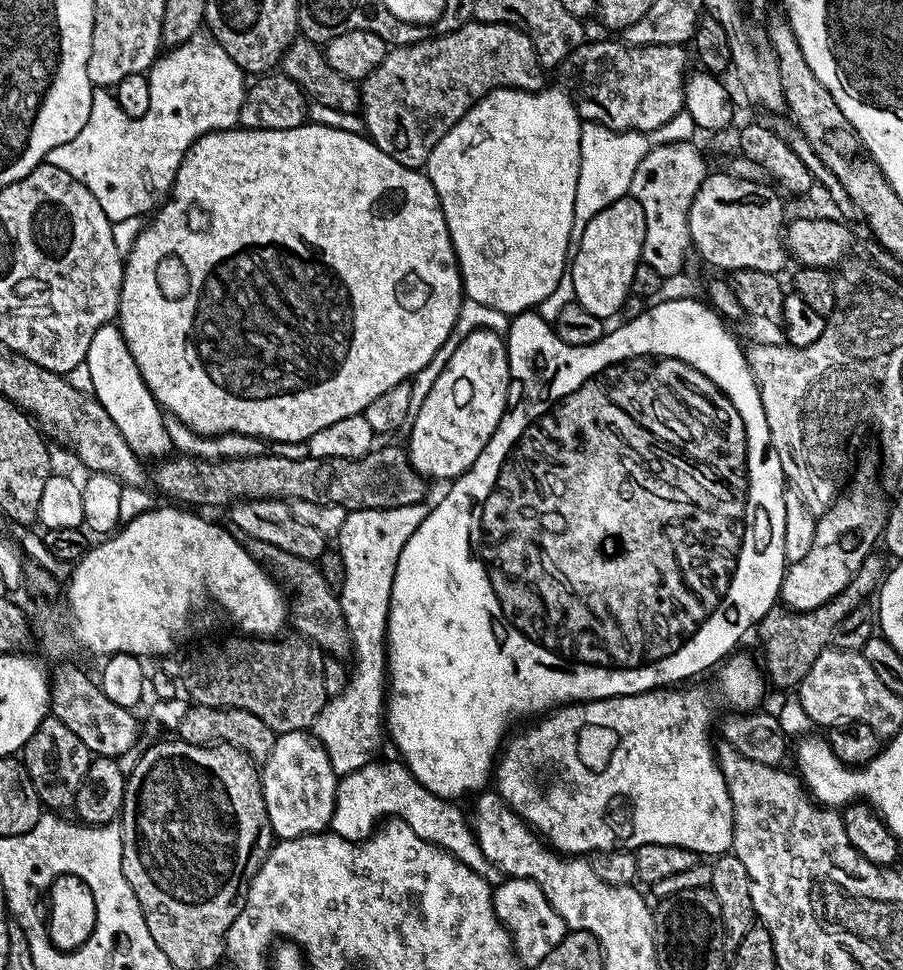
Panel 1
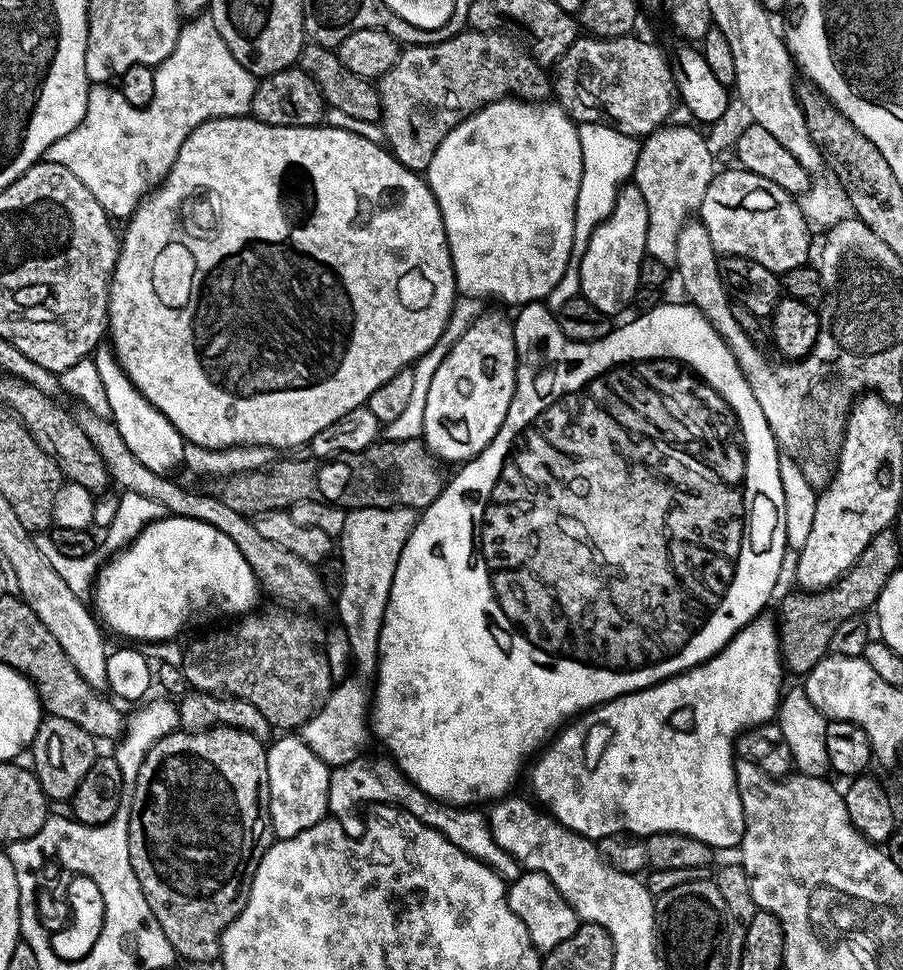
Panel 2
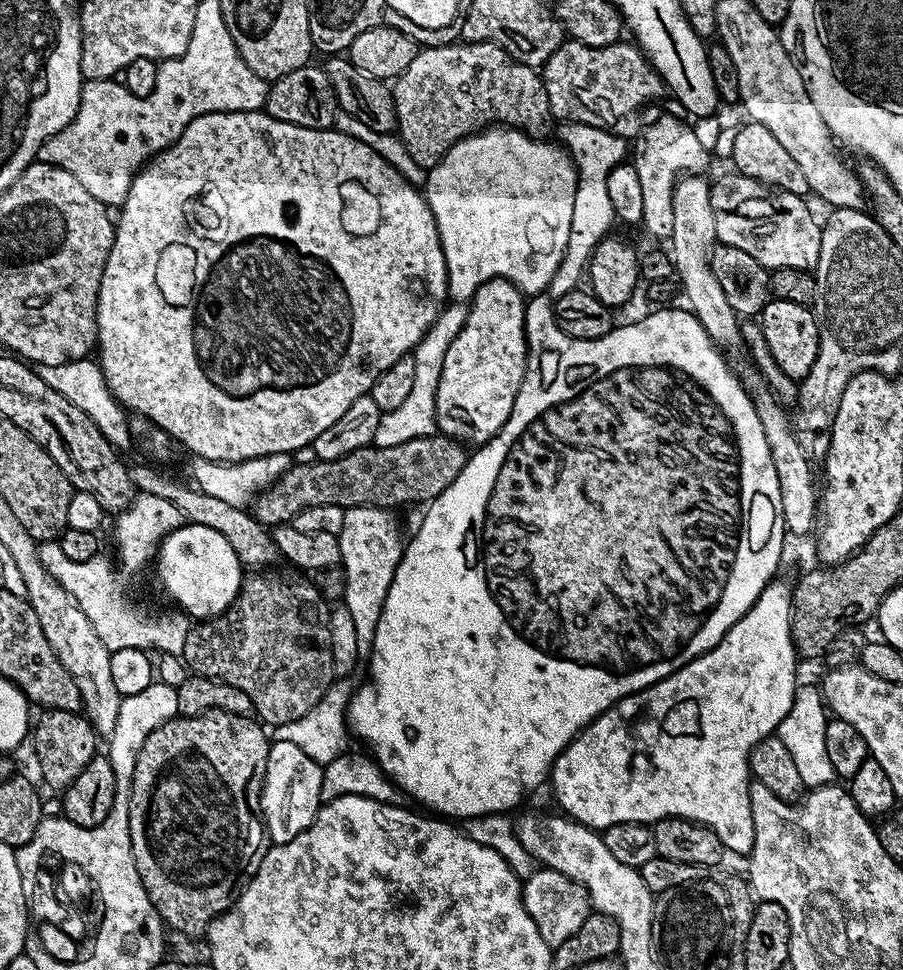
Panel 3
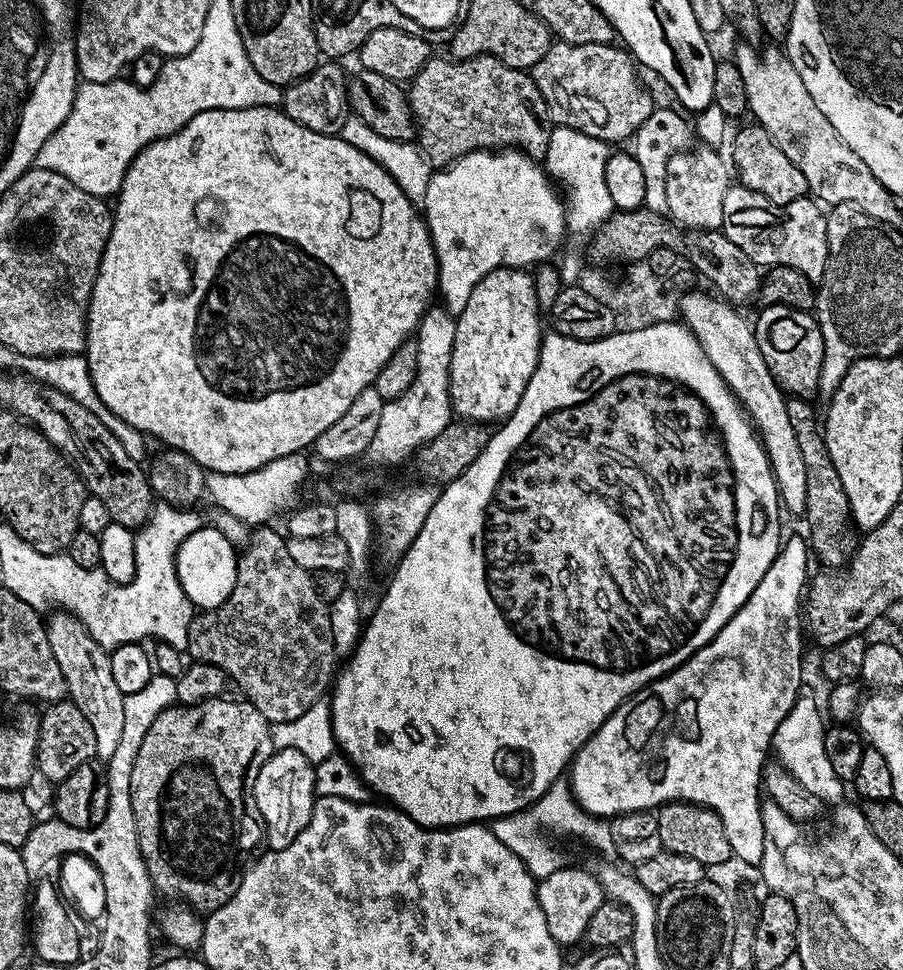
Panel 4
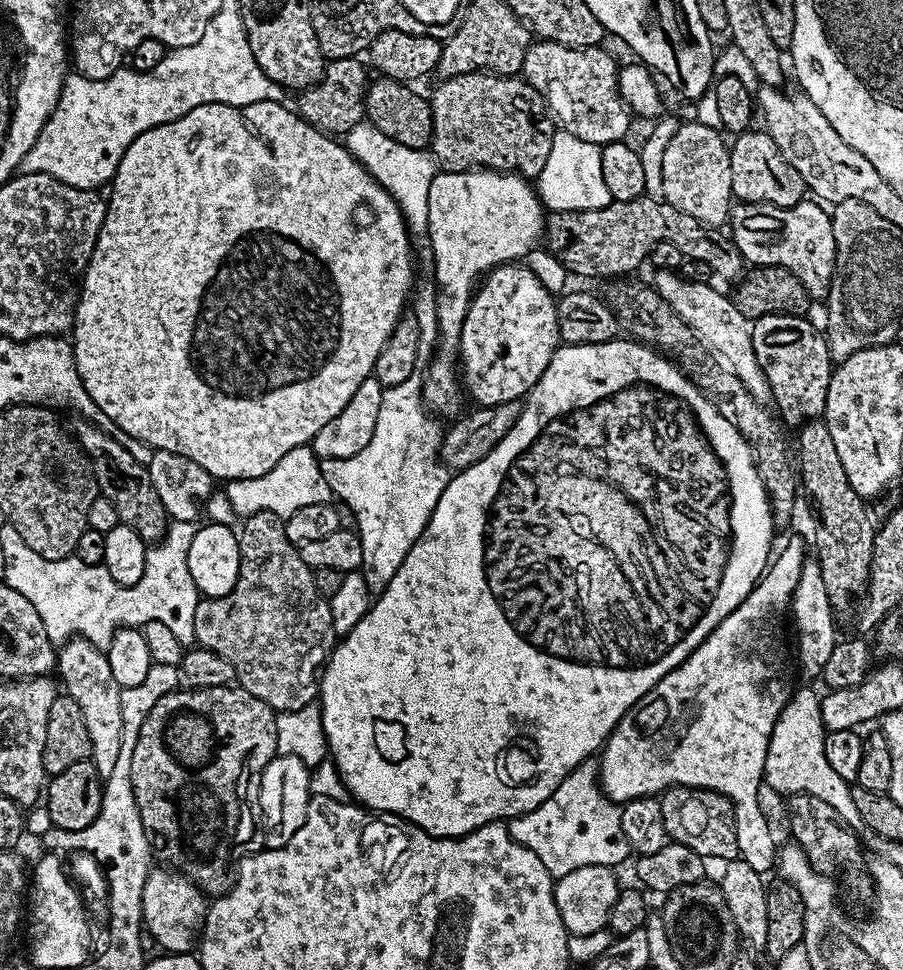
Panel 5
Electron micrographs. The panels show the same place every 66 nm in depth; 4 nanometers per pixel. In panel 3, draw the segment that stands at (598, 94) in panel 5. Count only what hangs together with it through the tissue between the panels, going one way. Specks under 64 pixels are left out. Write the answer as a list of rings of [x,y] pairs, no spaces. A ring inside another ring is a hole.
[[[568,38],[562,46],[558,46],[558,50],[554,50],[554,54],[550,54],[542,69],[542,75],[546,86],[548,110],[555,119],[557,116],[560,122],[585,124],[613,132],[615,136],[635,138],[639,136],[642,128],[650,126],[650,122],[662,115],[660,103],[663,102],[664,96],[666,97],[664,80],[652,69],[648,57],[635,43],[624,43],[617,42],[603,48],[595,48]]]

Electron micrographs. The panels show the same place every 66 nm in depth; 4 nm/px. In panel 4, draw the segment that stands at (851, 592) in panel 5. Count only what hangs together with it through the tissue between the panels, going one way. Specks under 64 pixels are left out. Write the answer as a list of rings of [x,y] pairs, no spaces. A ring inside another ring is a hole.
[[[788,398],[786,399],[786,414],[790,414],[790,426],[794,426],[794,438],[798,438],[798,447],[802,449],[802,462],[806,462],[806,506],[804,512],[808,516],[808,528],[812,531],[810,535],[810,548],[816,556],[821,560],[823,567],[828,570],[836,570],[853,555],[854,540],[847,536],[844,531],[847,530],[848,524],[850,528],[850,513],[848,510],[848,499],[842,490],[842,482],[838,478],[838,470],[834,470],[834,466],[830,462],[830,454],[826,450],[826,442],[824,441],[824,429],[821,421],[818,419],[818,412],[808,405],[809,401],[804,398]]]

